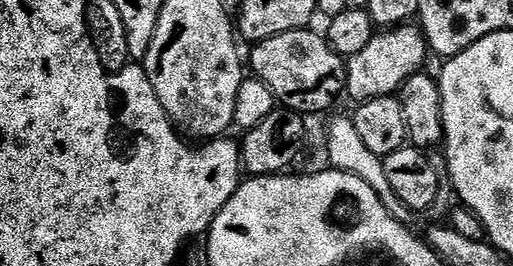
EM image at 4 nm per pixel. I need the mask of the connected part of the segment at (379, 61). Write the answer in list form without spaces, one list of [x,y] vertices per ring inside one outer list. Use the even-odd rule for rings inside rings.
[[[409,23],[377,32],[376,36],[370,39],[370,43],[366,43],[363,51],[347,58],[347,96],[352,96],[356,103],[363,103],[370,99],[399,94],[404,84],[427,66],[424,64],[427,63],[428,57],[430,58],[428,39],[424,30],[415,24]]]

